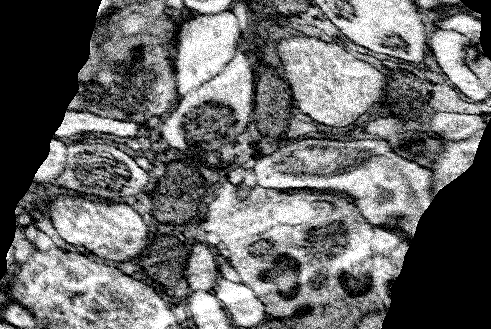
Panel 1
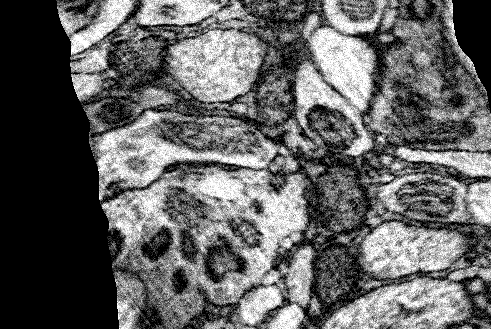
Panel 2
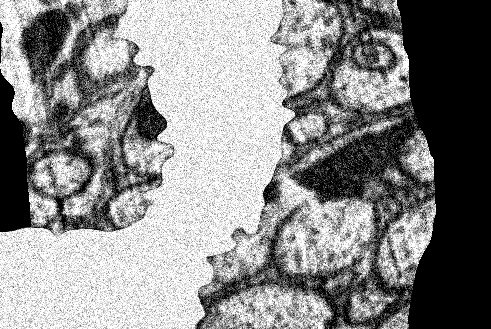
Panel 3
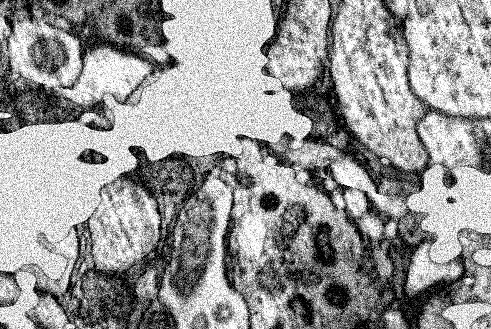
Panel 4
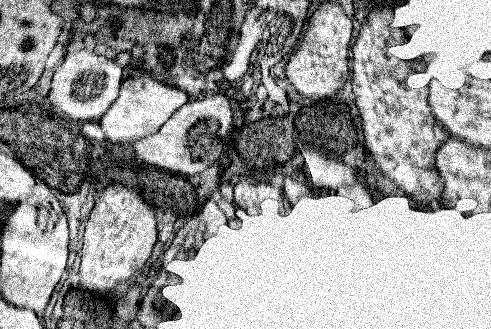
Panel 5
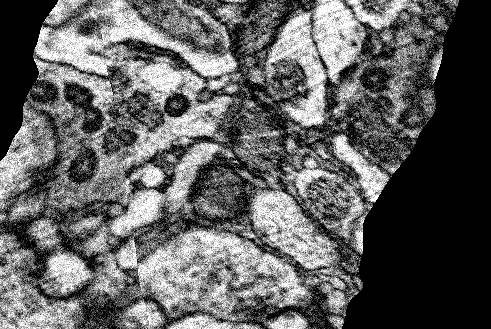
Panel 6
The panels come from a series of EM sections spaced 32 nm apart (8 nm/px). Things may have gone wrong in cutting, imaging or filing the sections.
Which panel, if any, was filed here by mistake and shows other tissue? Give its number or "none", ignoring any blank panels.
3

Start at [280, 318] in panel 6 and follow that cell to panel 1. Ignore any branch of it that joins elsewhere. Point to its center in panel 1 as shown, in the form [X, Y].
[13, 315]

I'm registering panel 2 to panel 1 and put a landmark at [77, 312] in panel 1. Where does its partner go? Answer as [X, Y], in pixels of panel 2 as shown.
[406, 328]

